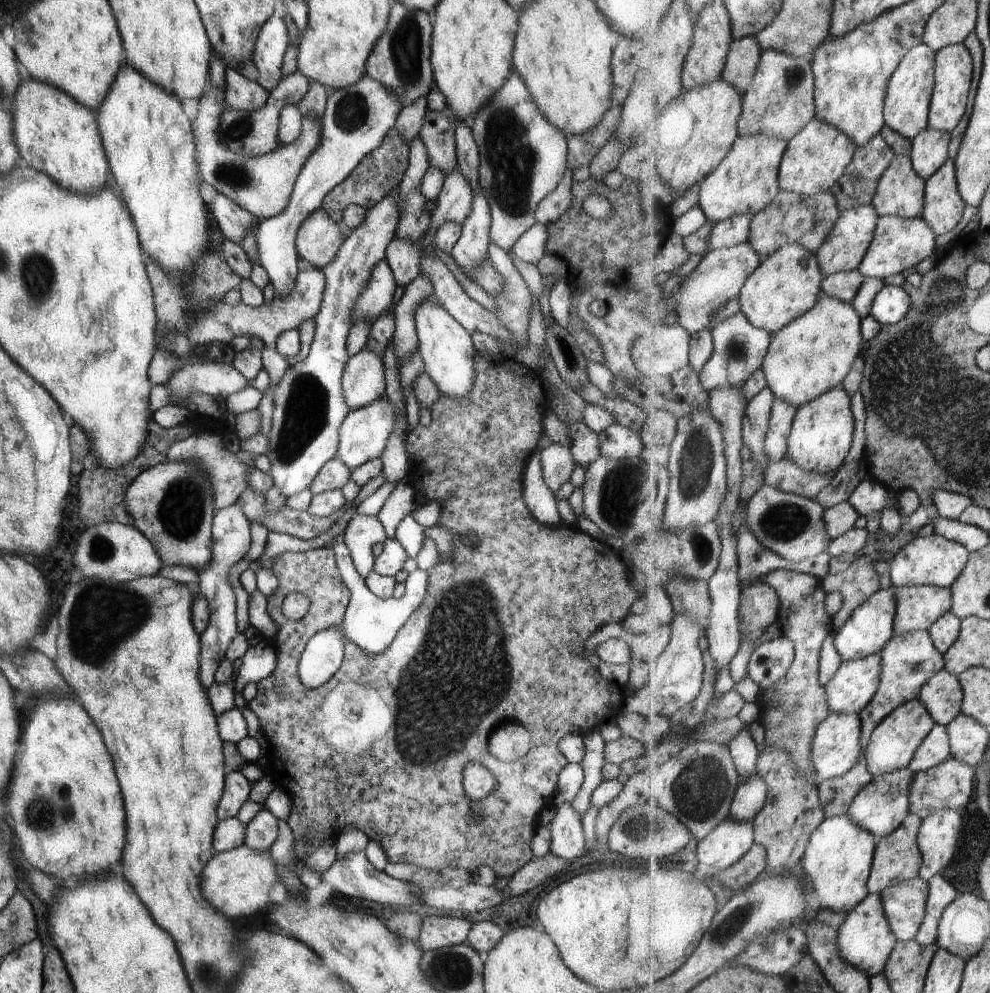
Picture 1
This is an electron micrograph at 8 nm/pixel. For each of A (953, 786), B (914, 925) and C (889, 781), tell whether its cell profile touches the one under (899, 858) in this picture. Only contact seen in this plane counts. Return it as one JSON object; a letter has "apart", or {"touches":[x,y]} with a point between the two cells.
{"A":{"touches":[917,815]},"B":{"touches":[899,882]},"C":{"touches":[896,829]}}

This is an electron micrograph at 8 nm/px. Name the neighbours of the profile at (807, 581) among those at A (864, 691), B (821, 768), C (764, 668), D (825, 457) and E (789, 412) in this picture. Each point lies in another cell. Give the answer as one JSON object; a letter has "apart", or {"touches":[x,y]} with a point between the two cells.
{"A":{"touches":[826,699]},"B":{"touches":[811,750]},"C":{"touches":[790,663]},"D":"apart","E":"apart"}

